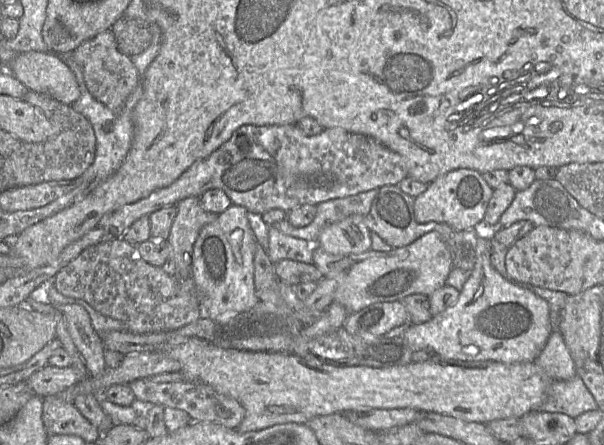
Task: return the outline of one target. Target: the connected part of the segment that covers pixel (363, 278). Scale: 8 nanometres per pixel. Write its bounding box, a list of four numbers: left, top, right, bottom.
[313,231,452,313]

